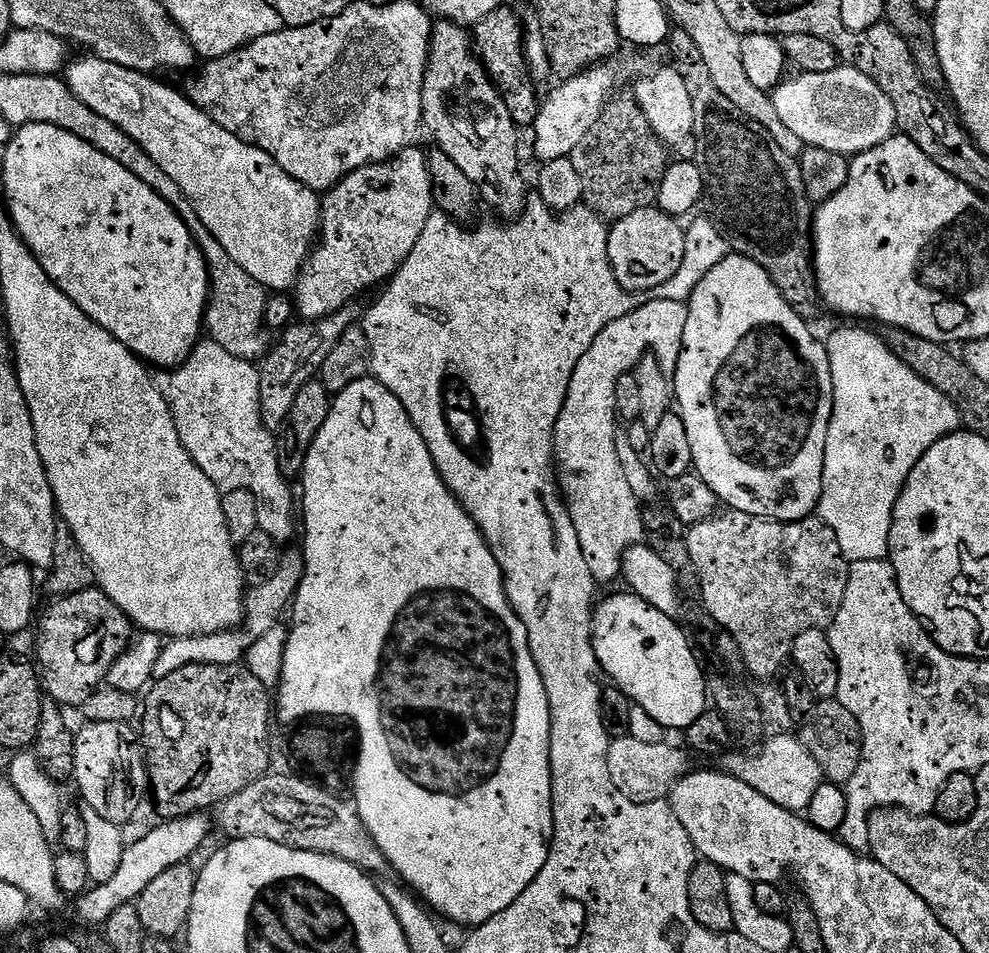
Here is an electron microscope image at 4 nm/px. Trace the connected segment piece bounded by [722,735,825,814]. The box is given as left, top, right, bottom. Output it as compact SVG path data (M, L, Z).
M795 735L776 736L773 740L765 739L755 750L749 751L752 752L749 756L744 753L747 751L736 751L740 752L729 751L723 757L723 771L746 782L746 786L754 786L758 794L770 798L770 802L782 806L787 812L807 813L818 786L825 783L818 762L814 762L814 754L810 754L810 750L806 750L806 746Z

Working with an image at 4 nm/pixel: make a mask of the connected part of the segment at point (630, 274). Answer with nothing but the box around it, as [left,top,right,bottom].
[608,206,690,293]

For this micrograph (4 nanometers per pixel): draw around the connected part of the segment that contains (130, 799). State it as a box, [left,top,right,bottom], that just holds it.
[74,722,149,826]

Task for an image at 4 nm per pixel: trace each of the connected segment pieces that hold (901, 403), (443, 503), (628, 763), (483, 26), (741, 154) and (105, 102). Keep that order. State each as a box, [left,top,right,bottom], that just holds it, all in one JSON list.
[[818,327,961,562],[278,378,552,926],[608,735,689,804],[474,6,538,126],[666,27,822,318],[66,54,321,294]]

